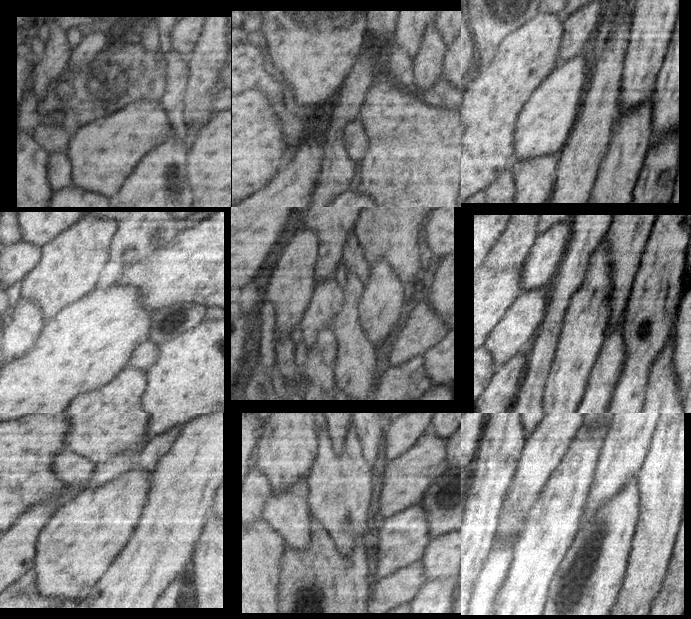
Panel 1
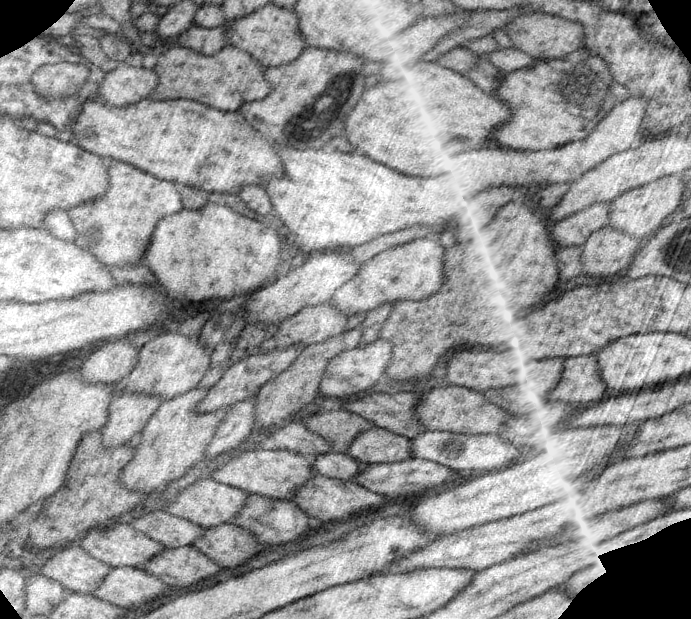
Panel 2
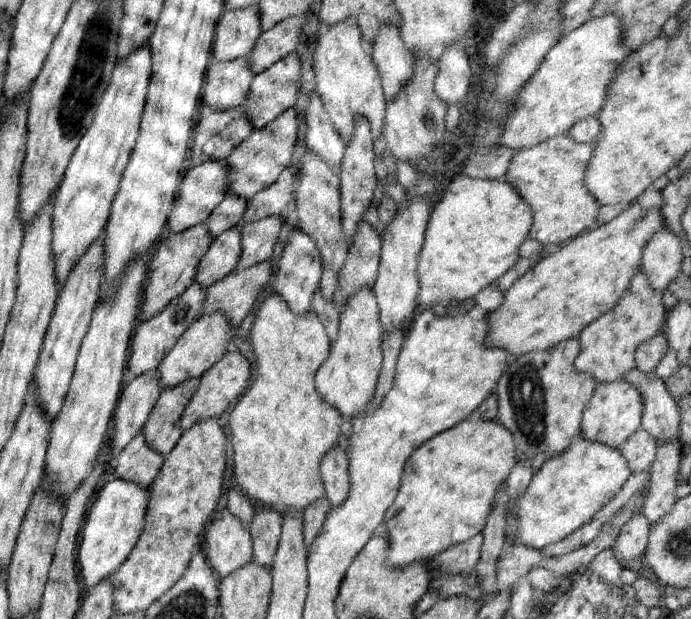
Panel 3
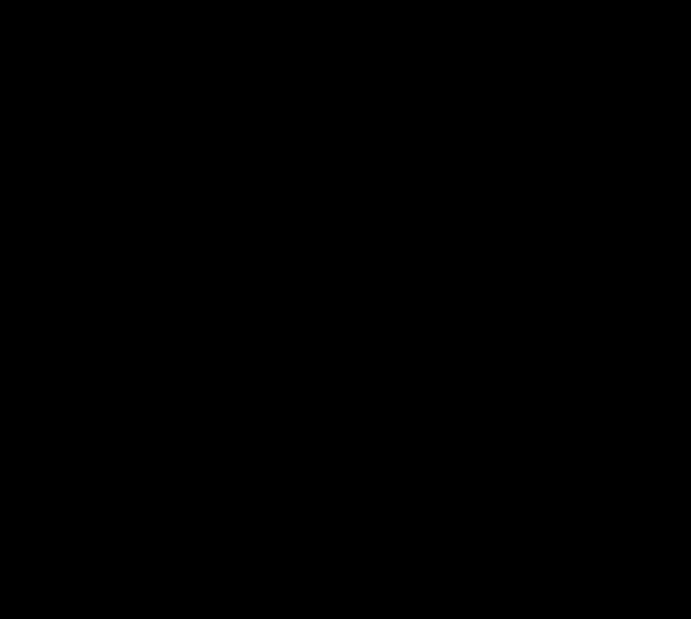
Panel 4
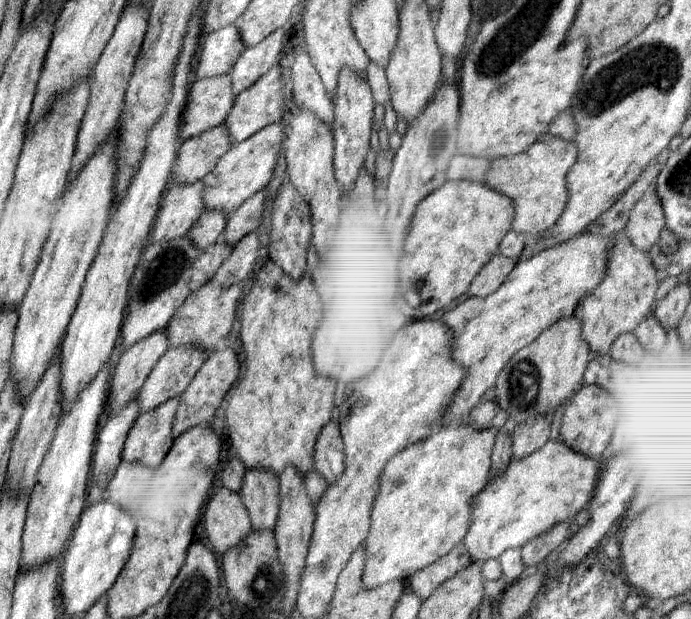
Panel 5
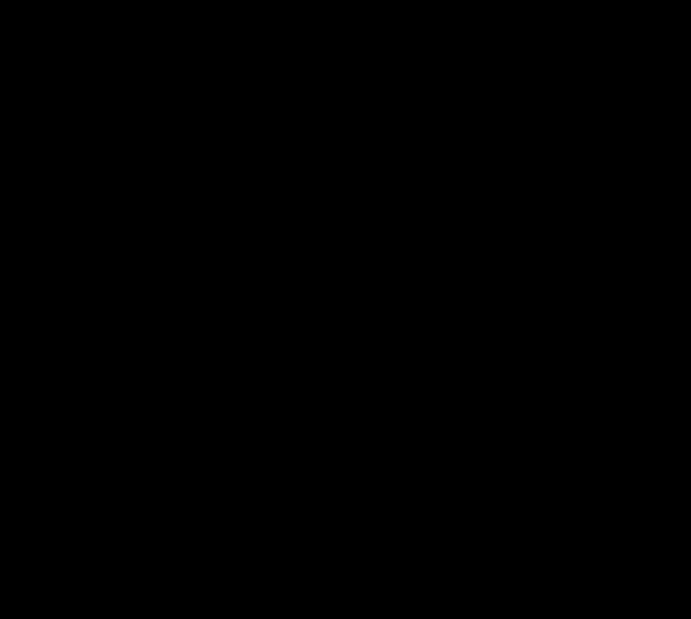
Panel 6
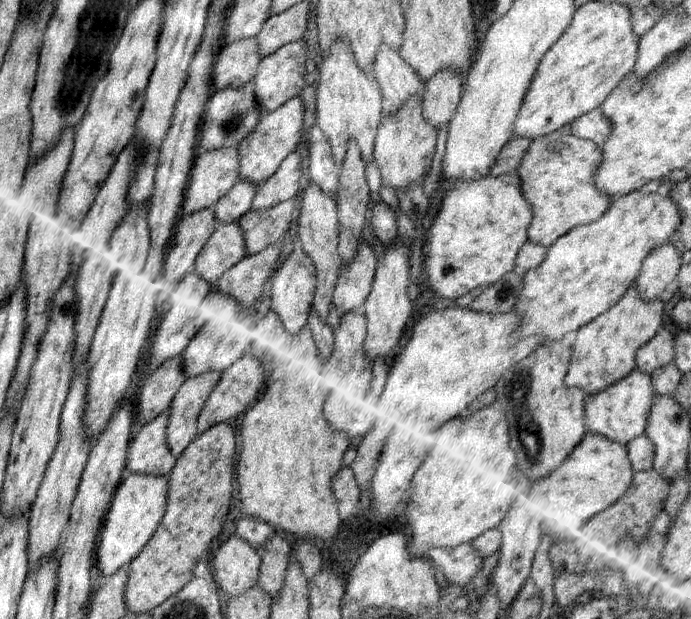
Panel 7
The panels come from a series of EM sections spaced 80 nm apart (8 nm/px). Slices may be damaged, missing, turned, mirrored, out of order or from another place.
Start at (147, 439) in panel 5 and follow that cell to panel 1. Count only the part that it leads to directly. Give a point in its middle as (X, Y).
(509, 251)

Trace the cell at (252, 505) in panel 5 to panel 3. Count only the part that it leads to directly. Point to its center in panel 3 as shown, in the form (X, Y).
(265, 527)

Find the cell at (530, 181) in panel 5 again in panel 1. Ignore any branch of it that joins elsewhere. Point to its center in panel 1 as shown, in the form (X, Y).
(107, 413)

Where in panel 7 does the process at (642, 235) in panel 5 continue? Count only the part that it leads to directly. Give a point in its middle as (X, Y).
(662, 266)

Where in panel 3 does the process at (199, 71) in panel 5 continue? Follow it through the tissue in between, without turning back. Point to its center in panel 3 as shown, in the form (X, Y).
(236, 34)

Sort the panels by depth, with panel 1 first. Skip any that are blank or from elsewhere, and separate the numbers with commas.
1, 7, 2, 3, 5

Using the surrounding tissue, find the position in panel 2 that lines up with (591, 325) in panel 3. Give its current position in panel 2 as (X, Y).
(216, 110)

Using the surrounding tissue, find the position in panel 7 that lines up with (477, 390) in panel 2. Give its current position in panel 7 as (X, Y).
(218, 373)

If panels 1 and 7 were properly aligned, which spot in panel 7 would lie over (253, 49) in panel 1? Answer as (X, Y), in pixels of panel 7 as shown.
(451, 583)

